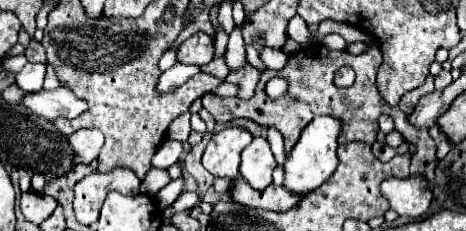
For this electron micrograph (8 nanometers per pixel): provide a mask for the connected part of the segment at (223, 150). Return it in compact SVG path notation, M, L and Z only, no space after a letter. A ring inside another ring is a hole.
M227 127L213 135L203 153L203 167L215 177L235 179L239 175L239 155L251 143L251 133L239 127Z

